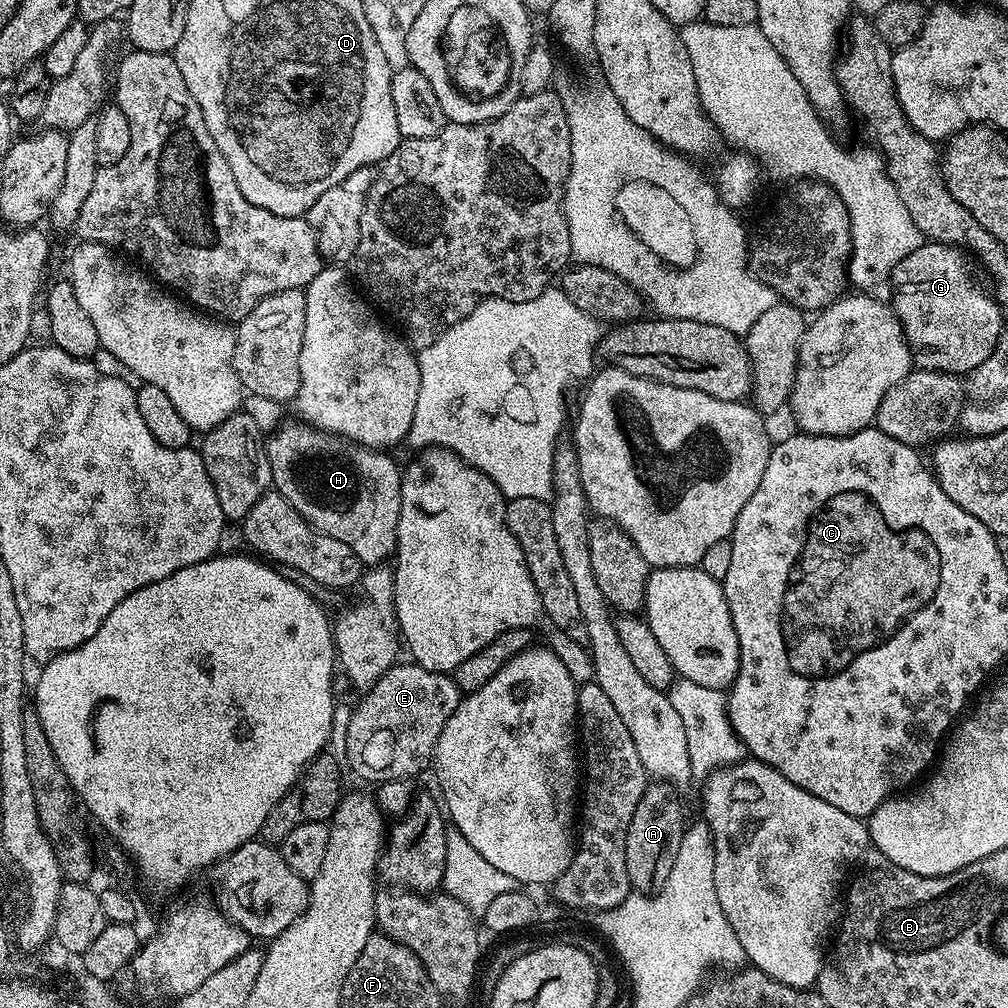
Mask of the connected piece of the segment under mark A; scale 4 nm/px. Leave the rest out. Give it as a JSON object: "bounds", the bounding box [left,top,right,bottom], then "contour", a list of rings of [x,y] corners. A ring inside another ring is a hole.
{"bounds":[626,782,686,893],"contour":[[[663,782],[651,783],[631,819],[626,838],[626,868],[629,885],[639,893],[659,891],[673,869],[686,821],[682,808],[671,785]]]}

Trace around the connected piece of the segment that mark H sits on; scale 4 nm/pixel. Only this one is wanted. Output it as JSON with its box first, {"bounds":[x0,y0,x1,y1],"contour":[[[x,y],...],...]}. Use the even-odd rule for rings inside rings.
{"bounds":[266,418,402,566],"contour":[[[299,418],[281,423],[267,437],[266,447],[272,471],[272,488],[279,492],[307,524],[326,534],[330,538],[338,538],[338,542],[346,542],[354,554],[358,554],[361,564],[380,566],[384,560],[396,550],[396,527],[398,514],[402,506],[400,497],[401,465],[391,460],[387,451],[378,448],[364,448],[354,444],[342,436],[331,436],[329,432],[319,431],[312,424],[305,424]]]}

